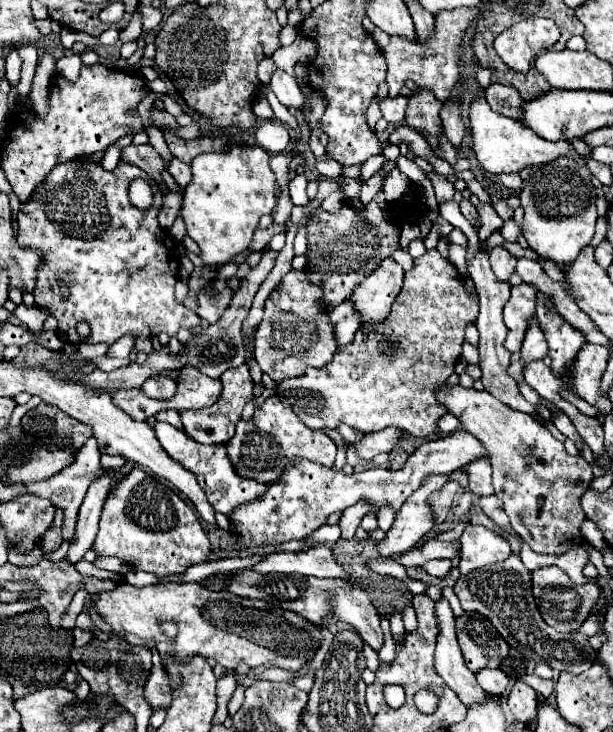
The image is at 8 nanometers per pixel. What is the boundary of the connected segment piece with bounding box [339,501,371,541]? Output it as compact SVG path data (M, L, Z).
M359 501L355 505L351 505L349 509L343 511L343 517L339 521L341 529L343 529L343 539L349 541L355 535L355 529L359 527L361 519L371 511L371 503L369 501Z

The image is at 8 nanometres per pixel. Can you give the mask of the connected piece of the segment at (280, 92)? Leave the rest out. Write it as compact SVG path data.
M277 69L277 71L273 73L273 77L271 77L269 87L271 87L271 91L277 95L279 103L285 105L287 109L297 109L297 111L299 111L299 109L303 107L303 103L305 103L303 93L301 93L301 89L299 89L295 77L287 75L285 71Z

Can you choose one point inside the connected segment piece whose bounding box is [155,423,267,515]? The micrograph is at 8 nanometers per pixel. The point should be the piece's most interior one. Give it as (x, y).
(225, 489)

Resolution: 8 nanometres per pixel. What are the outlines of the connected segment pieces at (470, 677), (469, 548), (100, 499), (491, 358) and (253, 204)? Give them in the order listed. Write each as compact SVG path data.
M442 596L435 602L437 621L439 621L439 637L435 649L435 669L443 677L443 681L457 693L465 707L485 701L487 693L477 683L475 675L467 669L461 649L455 637L455 615L448 601Z
M469 525L461 537L461 575L473 569L481 569L489 563L505 561L511 555L509 543L481 525Z
M127 463L121 467L121 473L113 473L113 475L105 475L105 477L99 477L91 483L85 499L83 499L83 505L79 509L79 517L77 517L77 529L75 529L75 541L71 543L69 547L69 553L67 553L67 561L71 565L75 565L79 559L83 559L83 555L91 549L93 541L95 541L95 535L99 531L99 517L101 517L101 509L103 509L103 503L107 499L107 491L109 491L109 485L127 475L135 465L133 463Z
M481 251L471 259L471 263L469 263L469 275L471 275L473 283L475 283L475 289L477 289L477 295L479 295L479 307L481 307L481 309L479 309L479 317L477 317L477 329L479 329L479 335L481 335L481 339L479 339L479 355L481 355L479 367L481 367L481 371L483 371L481 381L483 381L483 385L485 385L485 391L491 393L495 399L503 401L505 405L509 405L509 407L515 409L515 411L523 411L523 413L529 413L531 416L539 415L544 420L545 426L551 434L559 441L564 442L566 437L550 420L546 420L540 415L535 405L531 405L531 403L527 403L527 401L523 399L523 395L521 395L519 389L517 389L517 381L507 373L511 353L503 347L503 341L505 341L505 337L507 337L507 329L505 329L501 311L503 311L503 305L509 301L509 289L511 289L511 285L505 283L505 281L499 281L499 279L495 277L495 273L493 273L493 269L491 269L491 265L489 265L487 253L481 253Z
M233 145L221 153L203 153L191 161L193 179L183 189L183 205L179 215L185 221L187 235L199 245L201 259L207 265L229 263L235 255L243 253L253 237L261 215L269 215L275 207L275 175L269 167L269 153L259 145Z

